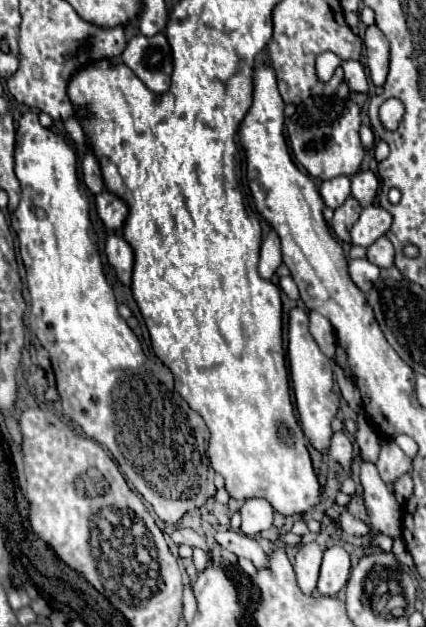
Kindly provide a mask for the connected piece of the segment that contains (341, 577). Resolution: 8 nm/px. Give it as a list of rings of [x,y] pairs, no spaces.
[[[330,546],[324,550],[324,560],[320,568],[318,592],[324,596],[336,596],[348,582],[350,576],[350,556],[342,546]]]

